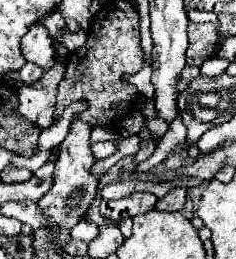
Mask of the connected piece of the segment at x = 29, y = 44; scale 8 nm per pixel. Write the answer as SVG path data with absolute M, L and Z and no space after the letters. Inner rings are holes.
M33 25L23 37L23 57L39 67L47 67L53 61L53 37L45 25Z

